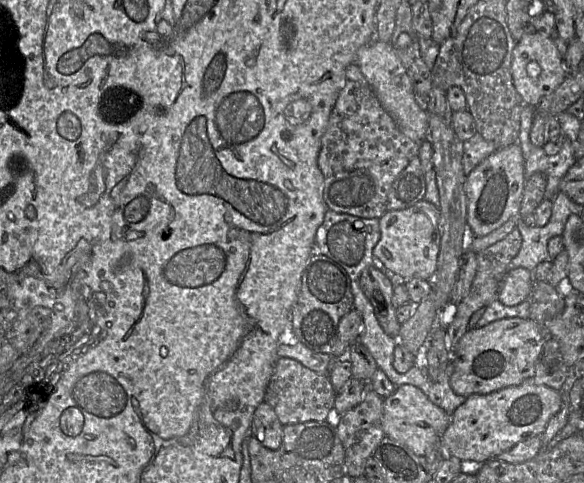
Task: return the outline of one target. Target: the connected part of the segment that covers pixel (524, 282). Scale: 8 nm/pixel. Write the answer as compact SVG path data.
M526 268L510 269L501 282L497 300L506 306L514 306L527 300L534 279L533 272Z

